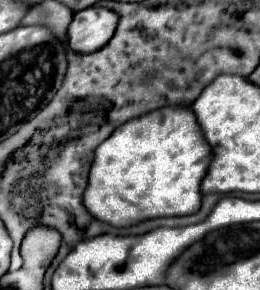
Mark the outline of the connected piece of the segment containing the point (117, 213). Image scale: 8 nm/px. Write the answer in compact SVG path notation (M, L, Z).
M161 108L159 112L151 112L151 114L145 114L141 118L135 118L135 120L129 120L127 124L119 126L97 150L95 150L95 160L93 160L93 166L91 166L91 172L89 172L89 184L83 192L83 204L87 208L87 212L91 216L95 216L97 220L105 222L105 224L111 224L115 228L125 228L127 226L127 220L129 220L129 226L133 224L139 224L139 222L145 222L145 220L151 220L151 218L163 218L163 216L187 216L187 214L195 214L201 206L201 192L199 192L199 184L207 172L207 166L211 162L211 148L209 144L203 140L203 134L201 134L201 128L199 124L195 122L195 116L189 108Z

